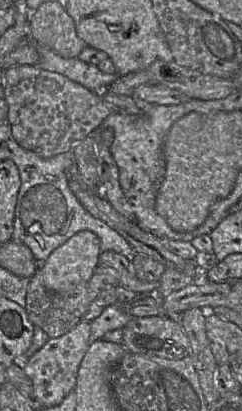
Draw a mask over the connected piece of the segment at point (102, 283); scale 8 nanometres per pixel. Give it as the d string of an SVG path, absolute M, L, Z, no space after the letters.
M99 263L89 281L80 283L68 291L49 290L43 283L41 265L39 265L27 287L25 309L34 326L41 327L49 339L60 337L72 330L83 319L83 315L96 298L104 302L104 306L116 303L118 301L117 286L119 285L118 272L110 266Z

